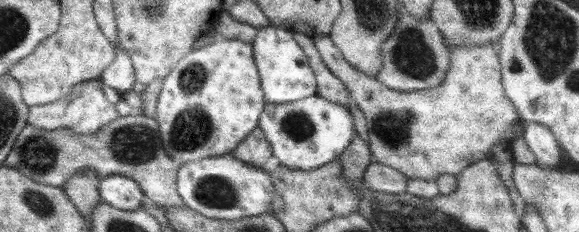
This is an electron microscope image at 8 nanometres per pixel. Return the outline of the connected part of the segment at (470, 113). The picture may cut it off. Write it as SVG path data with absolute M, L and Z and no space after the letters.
M328 35L316 36L314 43L324 64L344 84L356 106L364 113L369 150L376 163L392 167L410 178L435 181L440 175L460 174L461 170L472 163L486 159L488 151L501 138L506 142L513 142L517 138L514 135L514 125L521 120L516 107L503 90L501 64L492 44L468 46L467 49L451 48L448 74L440 86L430 90L404 92L391 90L377 79L356 70L344 60Z

